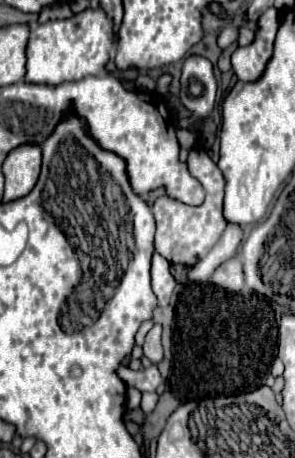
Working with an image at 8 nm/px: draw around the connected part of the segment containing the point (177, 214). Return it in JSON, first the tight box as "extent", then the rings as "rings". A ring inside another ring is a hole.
{"extent":[153,145,227,267],"rings":[[[201,145],[189,149],[187,167],[201,185],[207,185],[205,201],[201,205],[183,205],[181,201],[171,201],[171,197],[161,195],[153,203],[153,215],[157,221],[155,251],[161,253],[169,263],[181,263],[191,267],[197,265],[213,249],[213,245],[225,231],[227,221],[223,221],[223,173],[219,173],[219,167],[211,161]]]}

